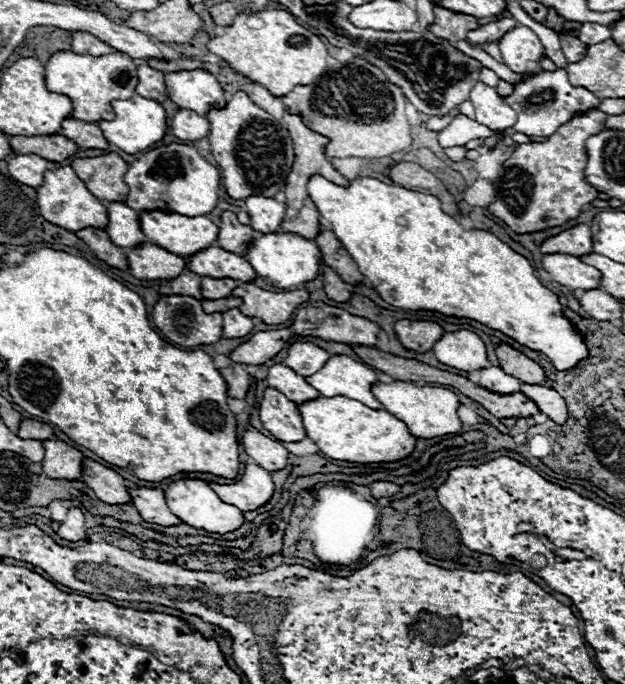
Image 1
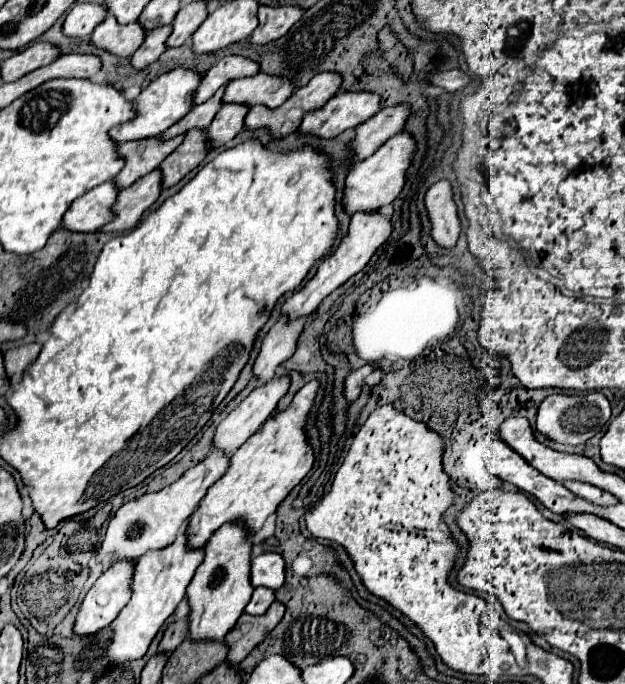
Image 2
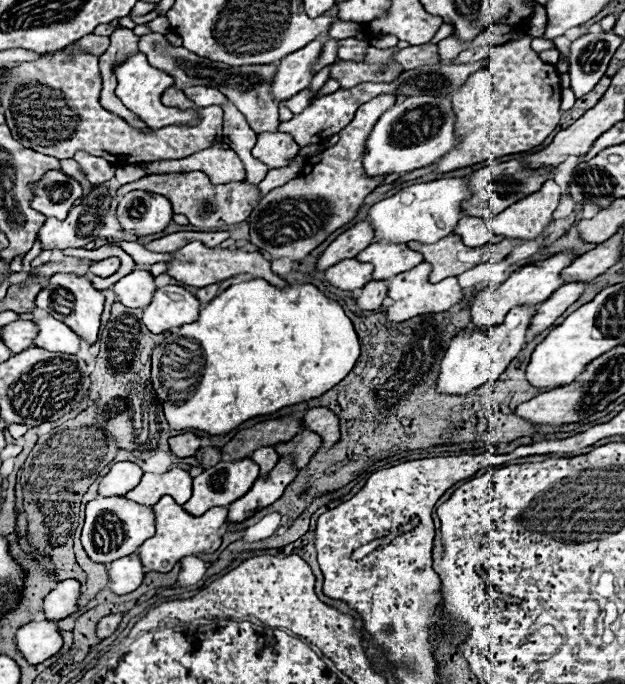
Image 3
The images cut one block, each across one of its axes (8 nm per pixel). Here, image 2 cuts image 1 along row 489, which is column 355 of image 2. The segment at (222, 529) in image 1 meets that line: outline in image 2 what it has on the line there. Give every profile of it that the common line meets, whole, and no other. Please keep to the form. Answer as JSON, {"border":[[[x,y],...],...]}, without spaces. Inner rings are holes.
{"border":[[[398,132],[394,134],[386,144],[382,144],[372,156],[368,156],[366,160],[362,160],[360,164],[354,164],[348,178],[346,178],[346,190],[344,190],[344,206],[350,214],[354,214],[356,210],[364,210],[364,212],[372,212],[378,210],[382,206],[392,204],[392,200],[398,198],[398,194],[402,192],[404,184],[406,184],[406,174],[414,162],[418,144],[412,138],[412,134]]]}

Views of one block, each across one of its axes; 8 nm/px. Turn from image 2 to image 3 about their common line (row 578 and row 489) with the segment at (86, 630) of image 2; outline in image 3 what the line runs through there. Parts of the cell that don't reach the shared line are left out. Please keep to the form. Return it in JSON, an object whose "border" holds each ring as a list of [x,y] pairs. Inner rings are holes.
{"border":[[[118,462],[110,468],[110,472],[106,476],[100,478],[98,494],[100,496],[124,496],[126,492],[136,488],[136,484],[140,484],[142,474],[144,472],[136,464]]]}

